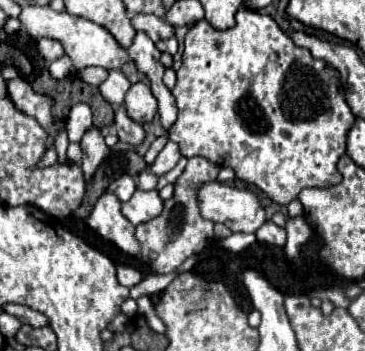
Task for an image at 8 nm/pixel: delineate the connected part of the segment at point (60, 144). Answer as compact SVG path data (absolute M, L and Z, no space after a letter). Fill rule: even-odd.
M61 132L59 136L57 136L57 140L55 140L55 150L57 150L57 162L59 164L63 164L63 162L67 162L67 156L65 156L65 152L67 152L67 146L69 146L69 140L67 140L67 132Z

